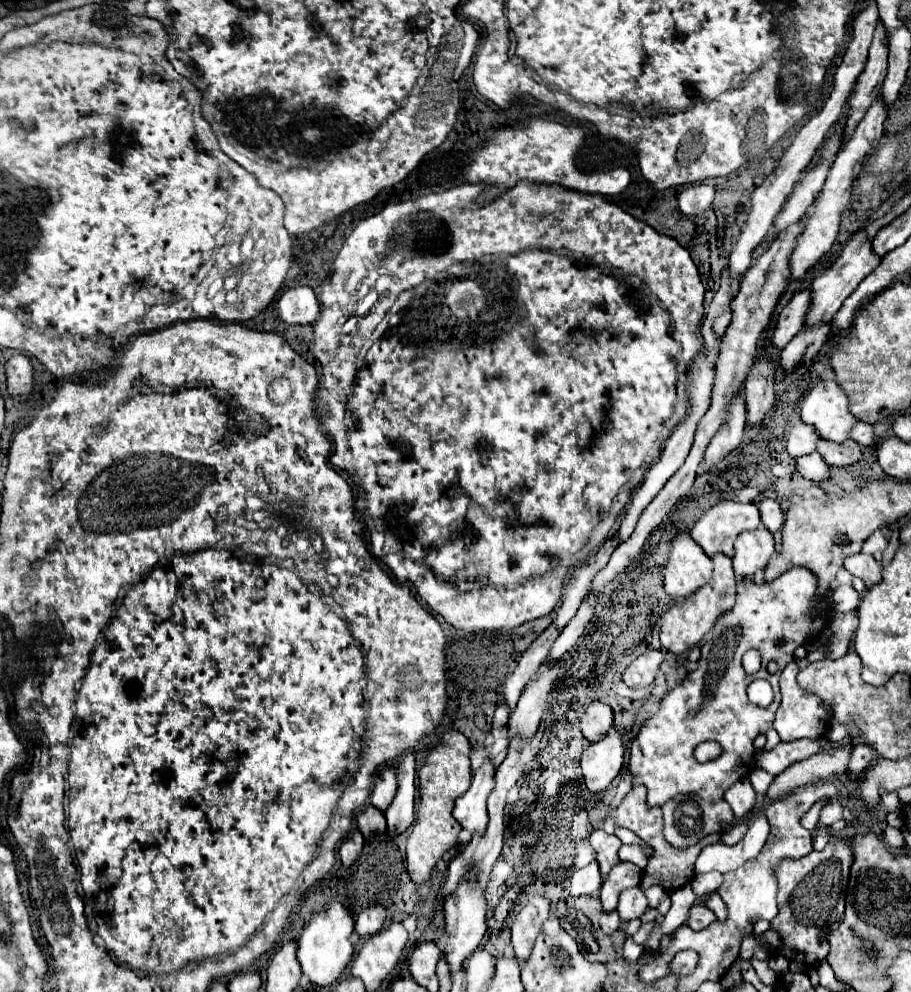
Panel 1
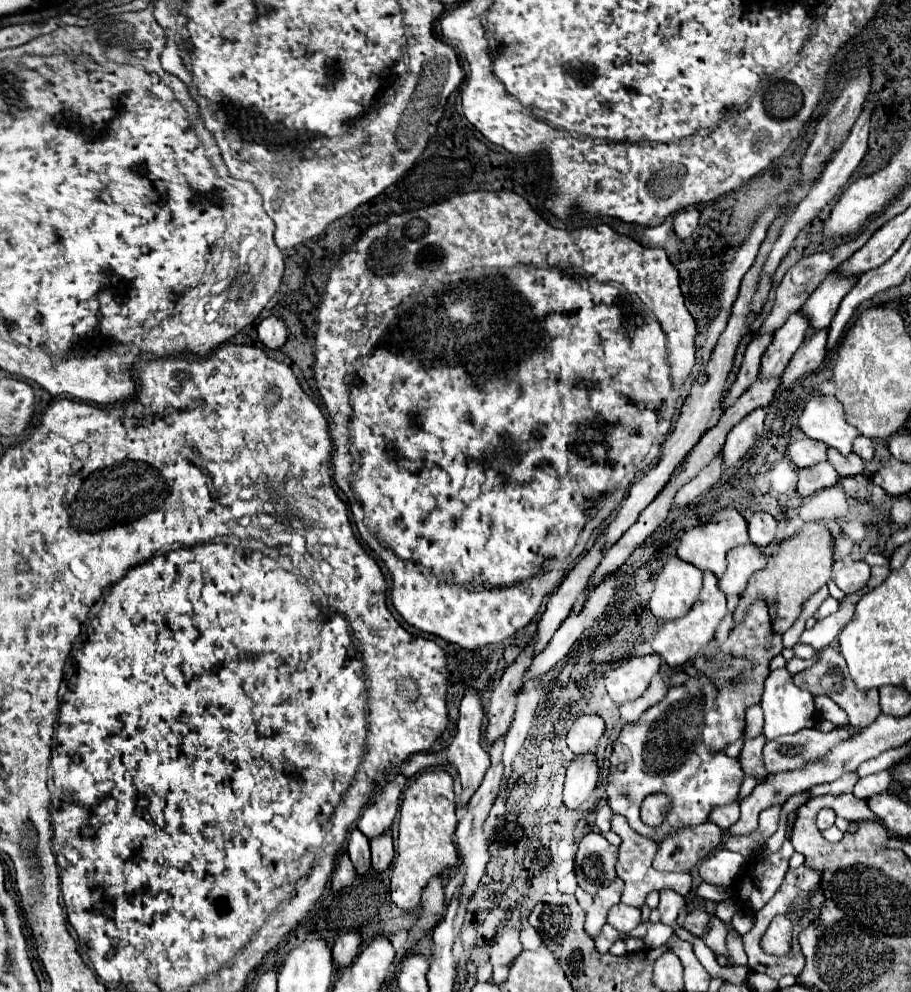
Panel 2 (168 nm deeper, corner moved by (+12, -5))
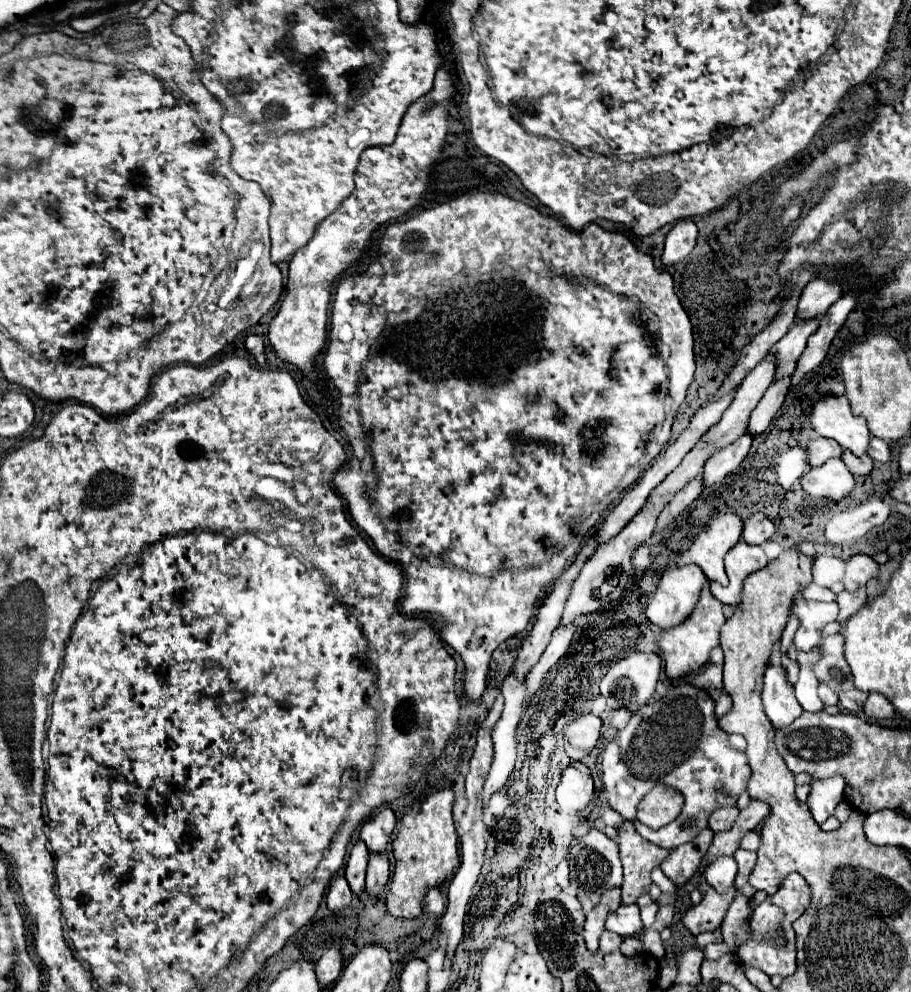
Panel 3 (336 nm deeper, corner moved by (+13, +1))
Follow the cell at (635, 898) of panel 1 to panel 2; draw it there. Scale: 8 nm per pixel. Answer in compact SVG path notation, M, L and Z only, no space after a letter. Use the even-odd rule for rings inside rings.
M616 904L608 912L608 924L612 924L618 932L630 932L640 924L640 910L626 904Z

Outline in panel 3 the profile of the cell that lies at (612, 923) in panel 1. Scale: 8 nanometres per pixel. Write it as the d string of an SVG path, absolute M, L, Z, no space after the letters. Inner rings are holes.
M605 930L603 932L603 936L601 936L601 942L599 942L599 950L601 952L615 952L615 950L619 950L619 944L623 942L623 938L619 936L619 934L613 934L613 932L609 932L609 930Z

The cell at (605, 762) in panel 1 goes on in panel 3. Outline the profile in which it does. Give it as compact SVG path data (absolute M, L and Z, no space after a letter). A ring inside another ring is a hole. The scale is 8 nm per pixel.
M571 762L557 786L557 804L565 812L581 812L593 798L593 778L585 764Z

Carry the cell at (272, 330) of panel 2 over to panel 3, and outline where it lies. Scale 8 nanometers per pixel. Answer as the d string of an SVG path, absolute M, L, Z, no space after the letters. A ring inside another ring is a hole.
M249 334L245 340L245 348L255 358L257 366L265 368L265 342L263 342L263 338L257 334Z

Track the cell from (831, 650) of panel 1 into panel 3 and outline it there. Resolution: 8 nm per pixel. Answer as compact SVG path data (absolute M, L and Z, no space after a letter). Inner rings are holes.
M785 654L781 658L781 666L787 668L787 680L791 680L791 684L795 684L797 682L797 674L799 674L799 664L793 662L793 660L789 660L789 656Z

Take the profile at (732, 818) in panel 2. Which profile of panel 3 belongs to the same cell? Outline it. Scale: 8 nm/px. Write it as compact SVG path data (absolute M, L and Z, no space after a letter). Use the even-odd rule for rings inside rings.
M735 806L731 808L719 808L711 814L709 818L709 828L713 832L723 832L723 830L731 830L731 824L735 822L735 816L739 814L739 810Z

